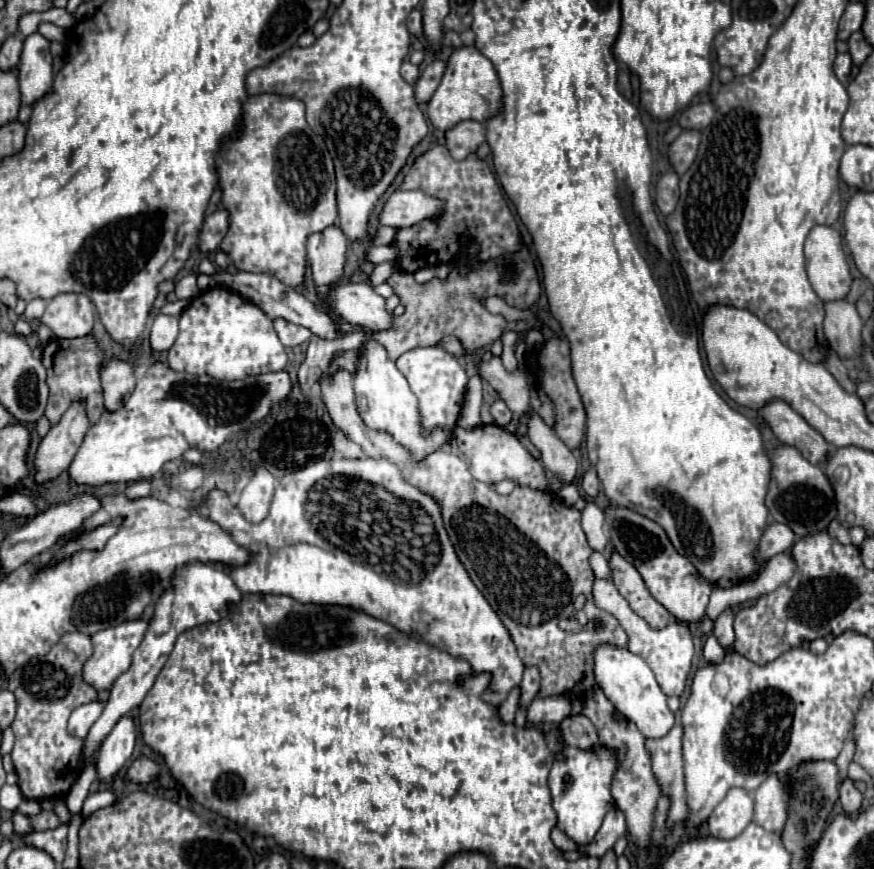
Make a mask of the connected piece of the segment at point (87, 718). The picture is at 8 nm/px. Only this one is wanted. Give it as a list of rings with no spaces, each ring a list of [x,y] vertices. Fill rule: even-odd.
[[[95,700],[95,702],[89,702],[89,704],[83,704],[83,706],[75,708],[73,714],[69,716],[69,734],[83,740],[87,736],[89,728],[93,726],[93,722],[103,712],[103,706],[105,706],[103,702]]]

